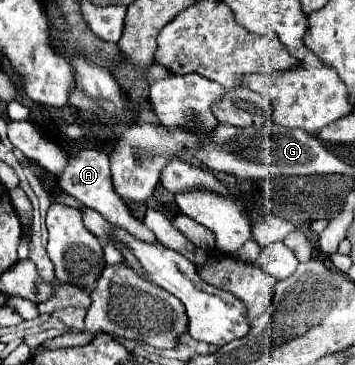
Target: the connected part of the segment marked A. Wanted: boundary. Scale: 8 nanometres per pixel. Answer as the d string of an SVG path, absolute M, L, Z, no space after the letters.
M83 149L79 151L75 157L69 157L67 161L67 167L63 169L63 173L57 177L57 185L63 193L79 199L85 207L91 207L95 211L99 211L109 223L117 225L117 227L123 227L127 229L129 233L133 233L135 237L139 237L141 241L147 241L147 243L155 243L155 235L147 229L145 223L137 221L129 209L125 207L125 203L121 201L121 197L113 191L113 185L111 185L111 169L109 169L109 157L101 151L93 151L93 149Z

